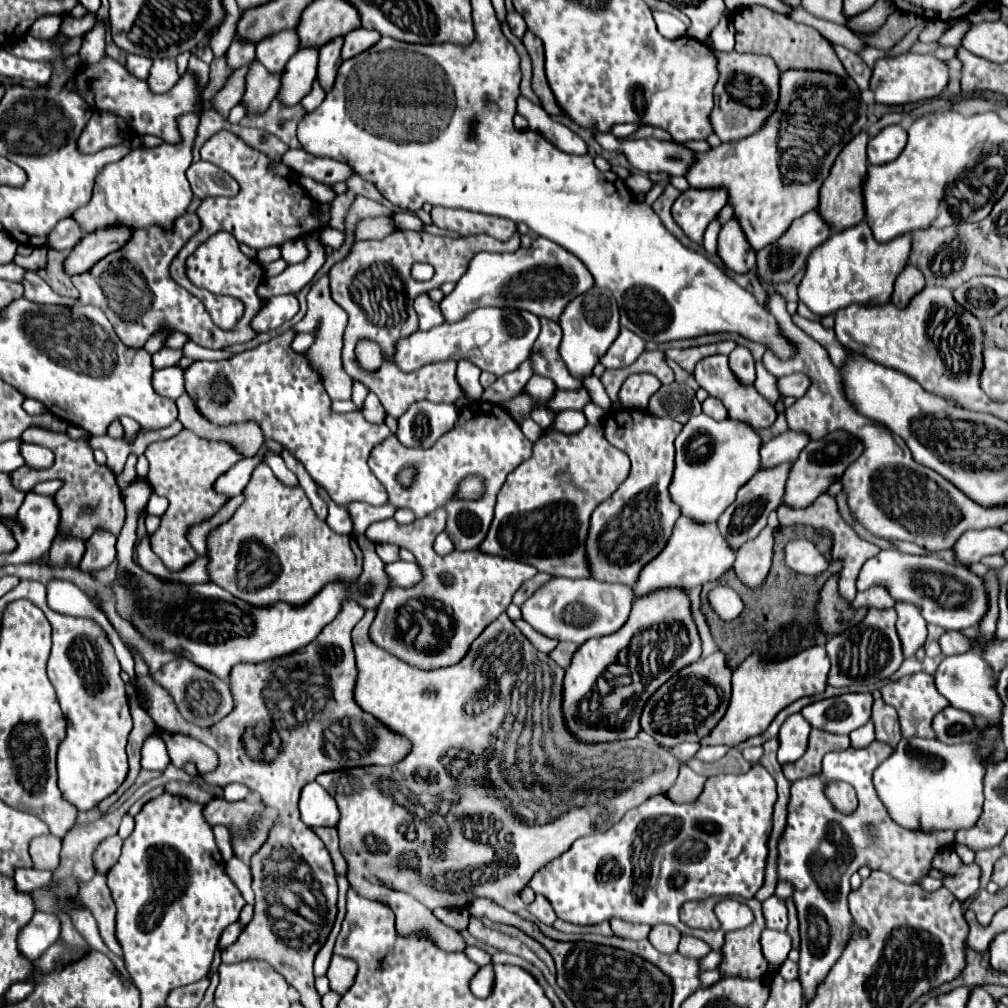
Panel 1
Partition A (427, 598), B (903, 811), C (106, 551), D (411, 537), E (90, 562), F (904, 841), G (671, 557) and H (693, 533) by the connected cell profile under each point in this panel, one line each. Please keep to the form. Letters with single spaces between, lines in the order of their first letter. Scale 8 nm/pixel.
A D
B
C E
F
G H

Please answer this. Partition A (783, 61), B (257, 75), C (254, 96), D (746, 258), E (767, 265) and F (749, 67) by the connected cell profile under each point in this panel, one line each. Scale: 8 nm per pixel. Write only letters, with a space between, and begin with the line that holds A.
A
B C
D
E
F

